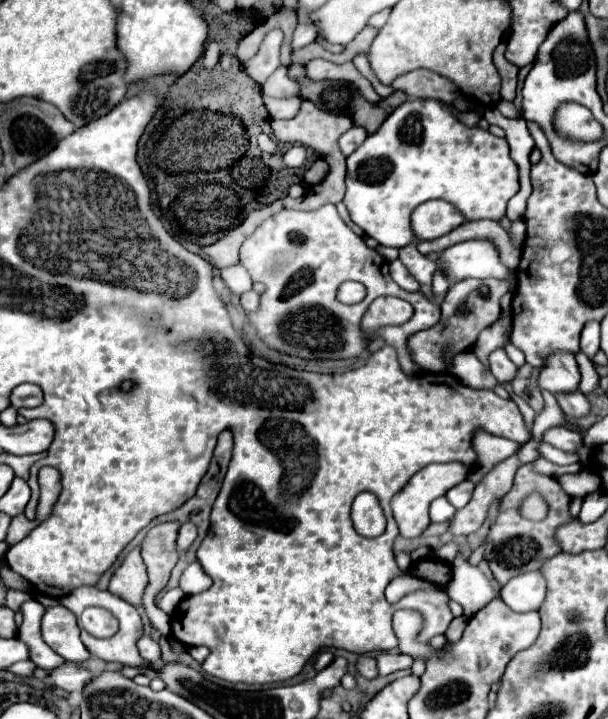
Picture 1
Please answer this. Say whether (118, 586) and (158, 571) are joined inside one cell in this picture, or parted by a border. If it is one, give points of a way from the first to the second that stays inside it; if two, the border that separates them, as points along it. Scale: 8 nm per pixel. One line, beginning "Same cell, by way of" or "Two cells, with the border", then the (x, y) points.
Two cells, with the border (140, 546), (141, 556), (145, 561), (149, 577), (149, 585), (145, 588), (145, 593), (143, 596), (144, 607)

